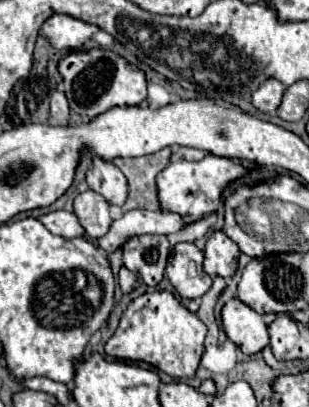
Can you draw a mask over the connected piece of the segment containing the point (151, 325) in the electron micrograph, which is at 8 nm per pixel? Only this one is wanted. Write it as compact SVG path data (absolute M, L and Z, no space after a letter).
M155 291L137 297L123 313L119 329L113 337L105 343L105 353L123 359L123 361L143 361L149 363L173 379L189 379L195 377L199 369L199 361L203 355L203 341L205 341L207 327L203 321L187 311L173 293L169 291Z

